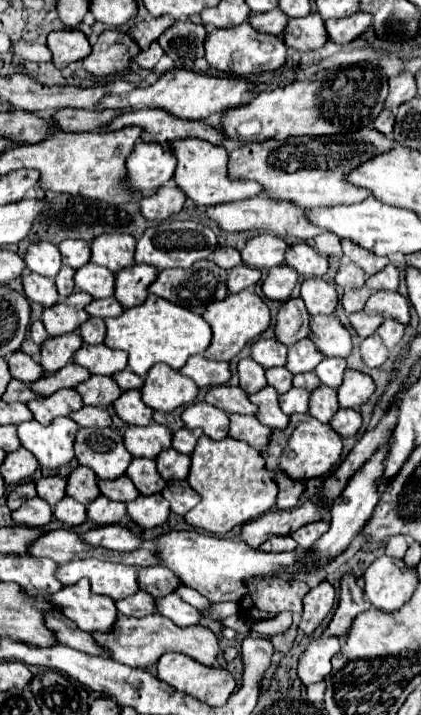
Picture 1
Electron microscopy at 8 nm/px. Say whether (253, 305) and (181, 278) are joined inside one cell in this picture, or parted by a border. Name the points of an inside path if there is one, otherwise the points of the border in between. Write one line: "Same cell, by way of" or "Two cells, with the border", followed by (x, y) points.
Two cells, with the border (203, 316), (203, 313), (205, 313), (206, 311), (206, 306), (210, 305), (211, 303), (223, 302), (223, 299), (226, 299), (227, 295), (230, 293)

